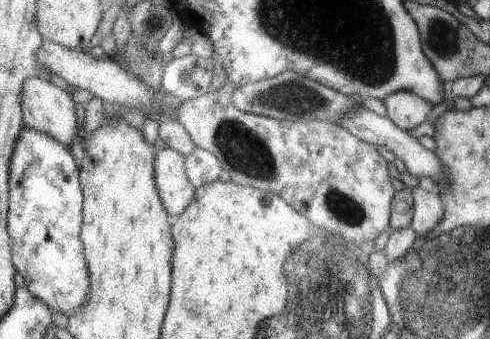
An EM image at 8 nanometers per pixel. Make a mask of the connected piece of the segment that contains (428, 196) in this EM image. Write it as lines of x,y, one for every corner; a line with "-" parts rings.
420,185
412,189
414,199
411,227
417,235
426,235
444,217
444,205
436,191
428,191

